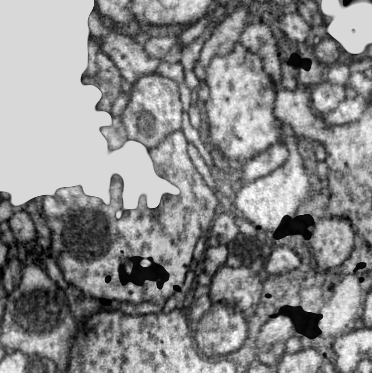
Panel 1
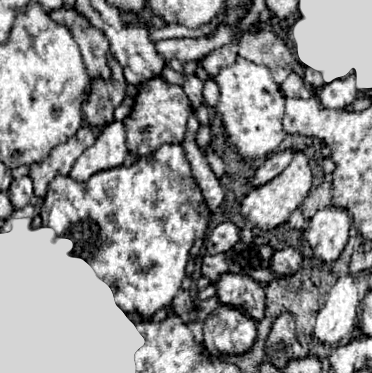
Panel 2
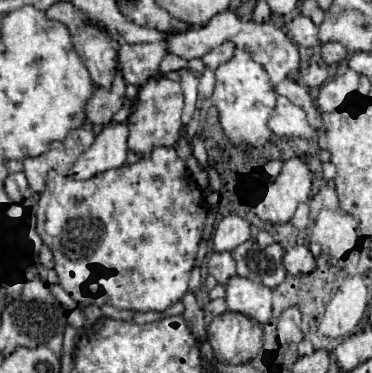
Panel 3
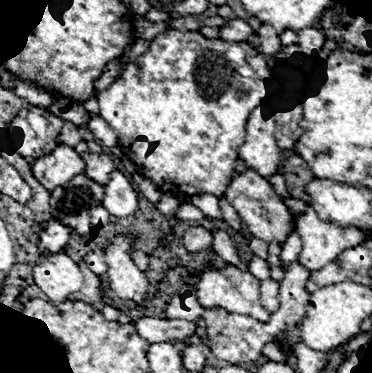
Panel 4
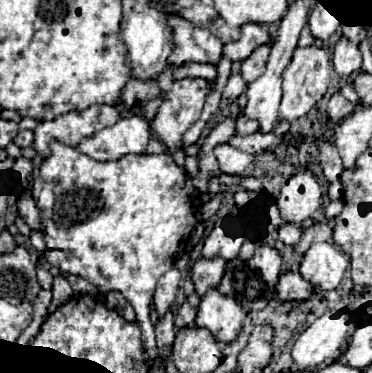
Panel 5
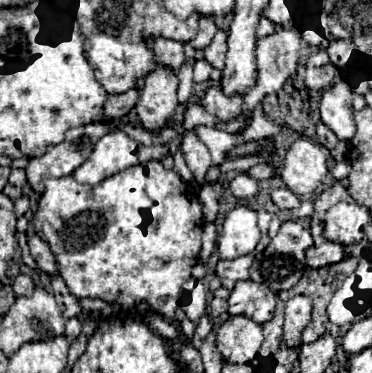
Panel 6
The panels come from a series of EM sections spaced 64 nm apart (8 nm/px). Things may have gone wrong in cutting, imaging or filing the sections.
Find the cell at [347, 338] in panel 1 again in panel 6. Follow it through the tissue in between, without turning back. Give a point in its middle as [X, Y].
[371, 330]

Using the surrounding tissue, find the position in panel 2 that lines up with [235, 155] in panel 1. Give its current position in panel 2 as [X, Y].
[249, 158]

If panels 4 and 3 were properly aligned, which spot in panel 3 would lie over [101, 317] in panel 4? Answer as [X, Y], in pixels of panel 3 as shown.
[341, 173]

